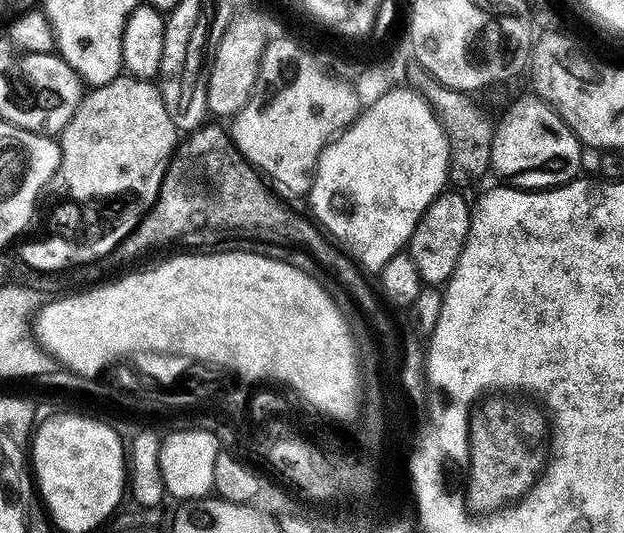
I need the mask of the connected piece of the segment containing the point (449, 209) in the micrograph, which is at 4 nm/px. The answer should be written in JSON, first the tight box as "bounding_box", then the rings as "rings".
{"bounding_box":[410,193,473,285],"rings":[[[445,193],[439,195],[422,217],[410,244],[410,254],[418,269],[421,280],[428,285],[447,284],[458,269],[460,258],[468,244],[468,234],[472,228],[473,208],[460,195]]]}

